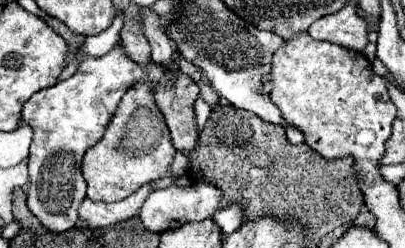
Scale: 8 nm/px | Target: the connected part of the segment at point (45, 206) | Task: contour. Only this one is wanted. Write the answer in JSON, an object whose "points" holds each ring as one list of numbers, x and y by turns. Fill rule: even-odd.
{"points":[[118,42,104,56,82,56,78,70,72,78,58,82,52,88,36,92,22,110,20,124,30,124,34,130,30,144,30,192,28,208,50,232,66,232,78,222,78,206,86,198,86,182,82,178,82,156,92,148,106,130,120,98,136,82,148,78,150,82,160,82,164,70,158,66,140,68,128,54,124,54,122,44]]}

